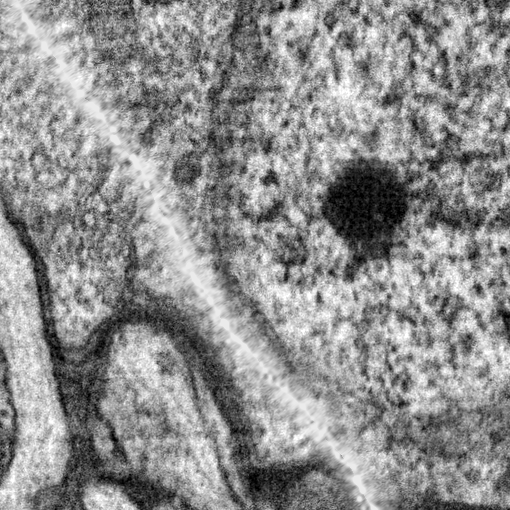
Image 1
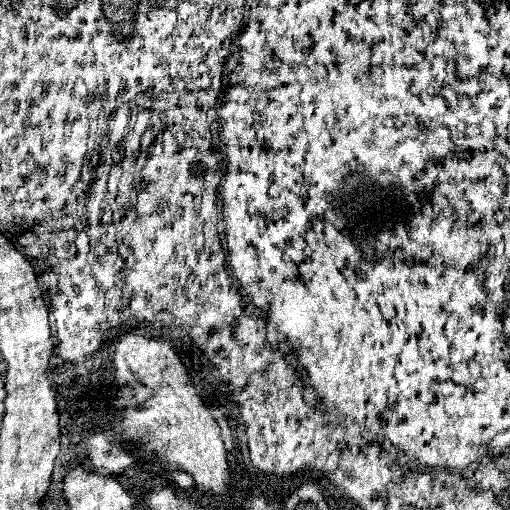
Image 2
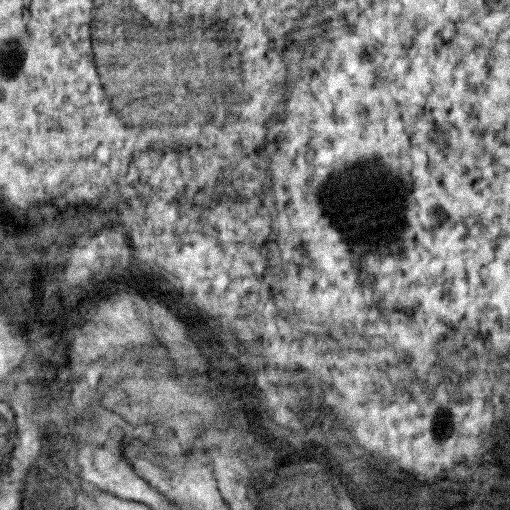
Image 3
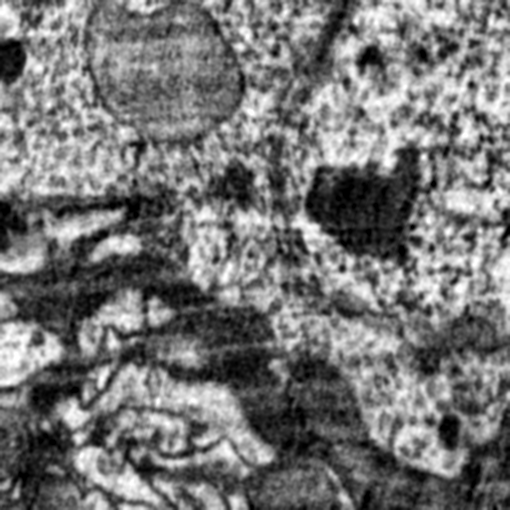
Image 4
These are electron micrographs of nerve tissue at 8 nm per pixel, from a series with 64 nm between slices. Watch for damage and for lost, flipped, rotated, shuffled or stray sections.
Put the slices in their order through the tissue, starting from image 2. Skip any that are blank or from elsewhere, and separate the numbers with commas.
2, 1, 3, 4

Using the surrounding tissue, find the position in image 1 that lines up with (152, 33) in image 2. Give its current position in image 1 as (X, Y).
(143, 29)

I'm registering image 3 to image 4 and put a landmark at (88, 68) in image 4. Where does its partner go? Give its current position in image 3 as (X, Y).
(93, 65)

